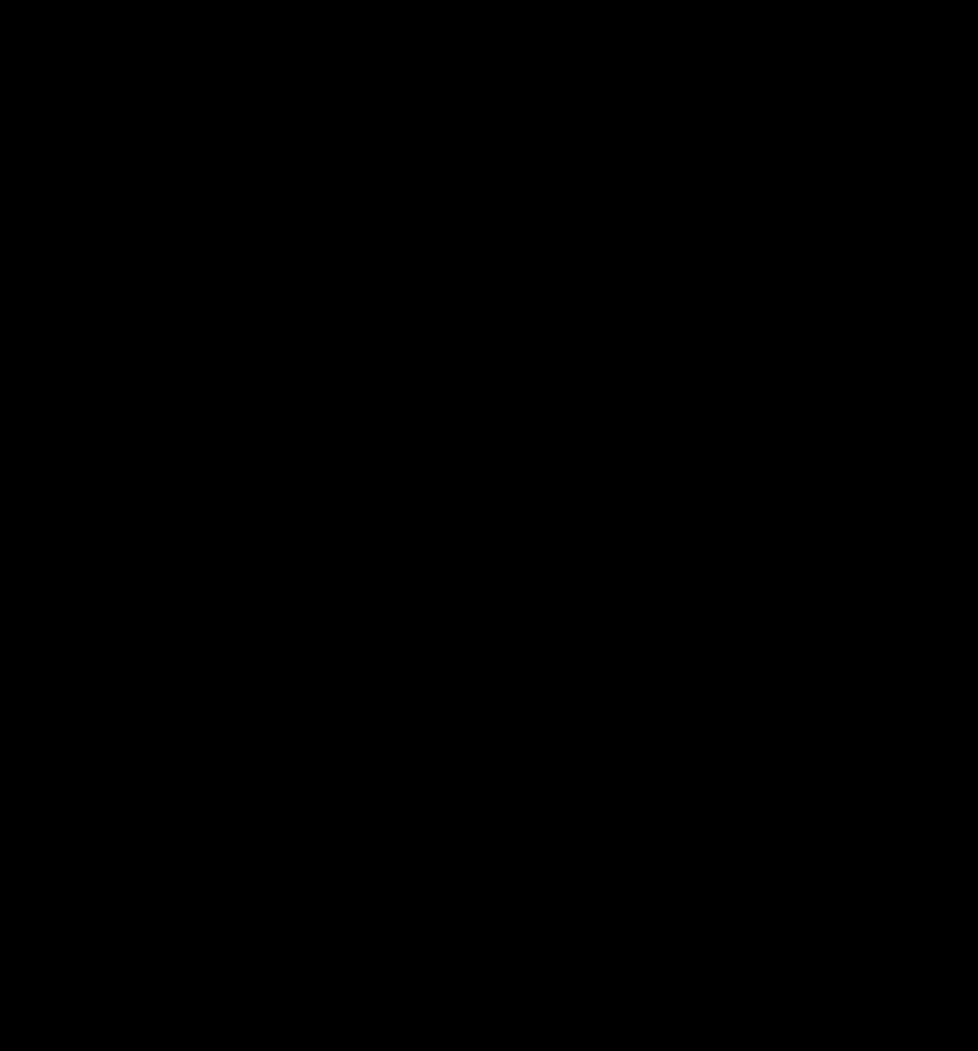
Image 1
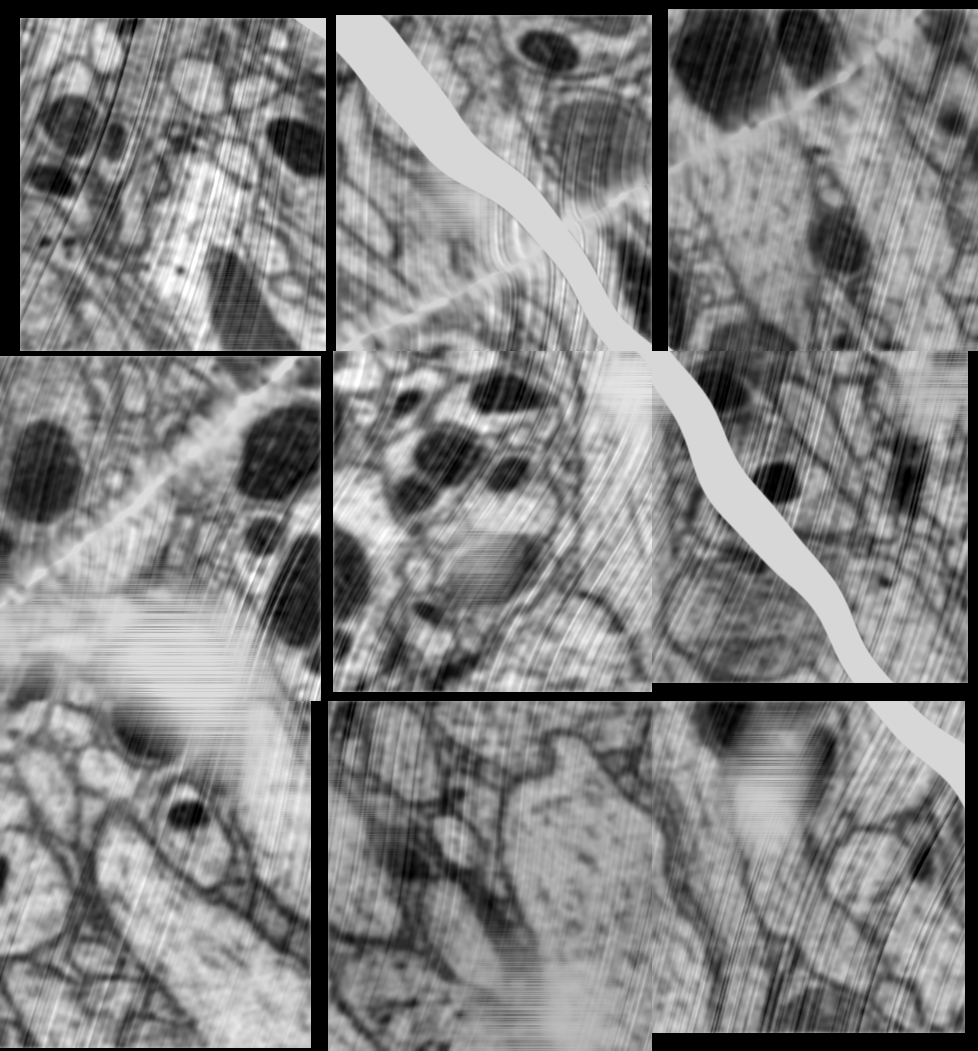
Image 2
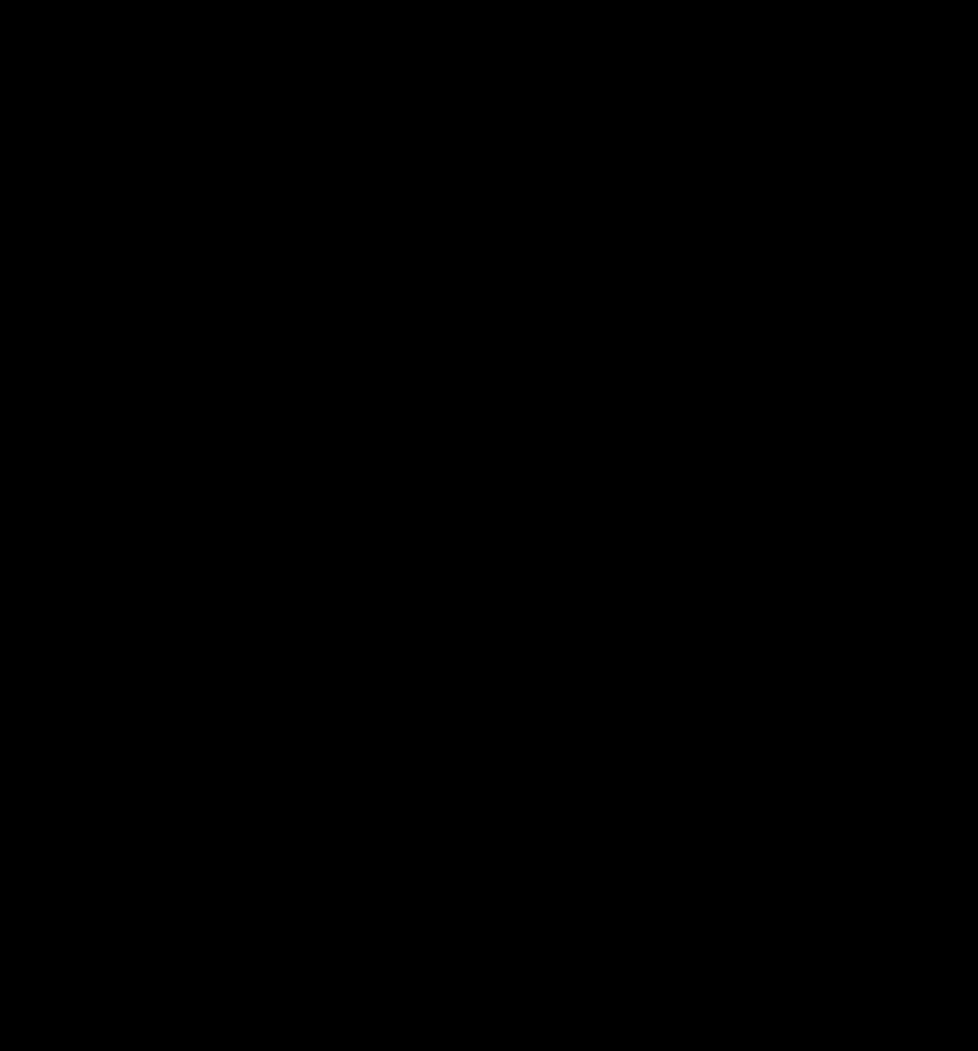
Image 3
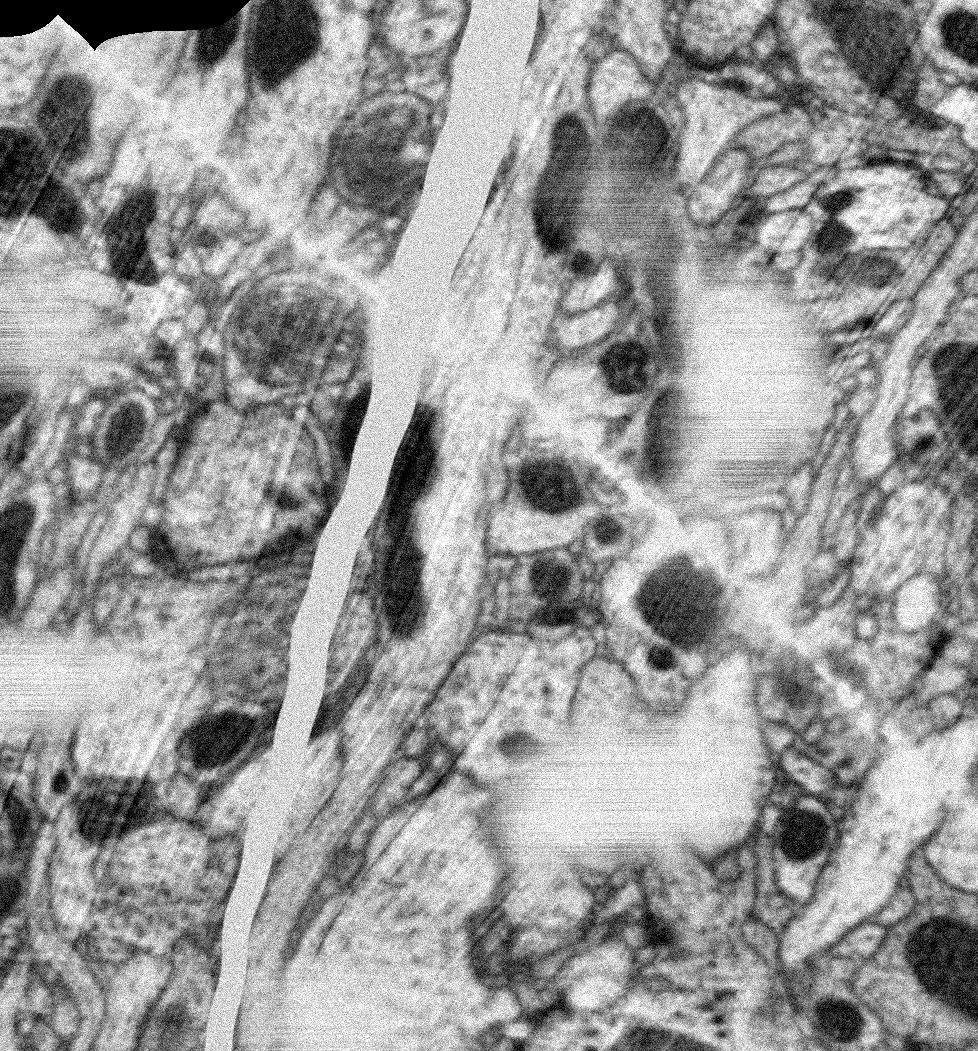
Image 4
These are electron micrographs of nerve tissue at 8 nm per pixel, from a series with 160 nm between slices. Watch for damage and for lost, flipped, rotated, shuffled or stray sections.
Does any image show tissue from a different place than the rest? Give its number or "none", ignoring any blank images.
none

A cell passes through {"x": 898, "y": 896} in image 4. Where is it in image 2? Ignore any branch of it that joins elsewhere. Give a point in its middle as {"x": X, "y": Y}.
{"x": 94, "y": 958}

